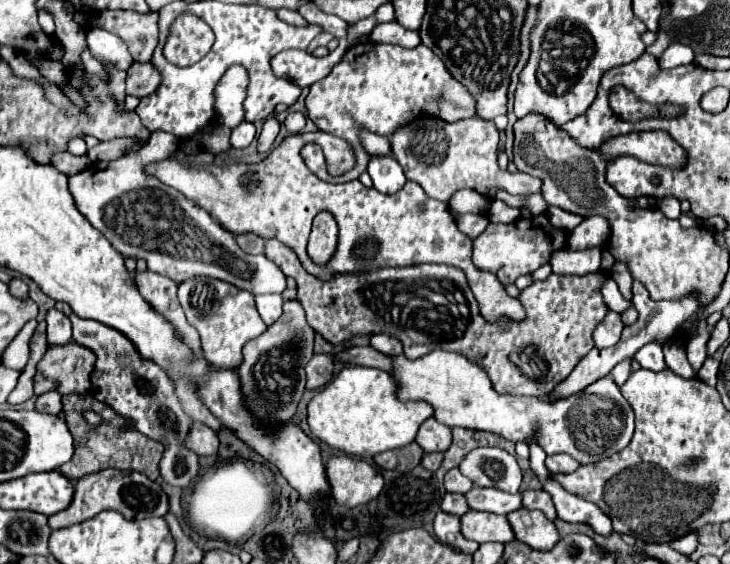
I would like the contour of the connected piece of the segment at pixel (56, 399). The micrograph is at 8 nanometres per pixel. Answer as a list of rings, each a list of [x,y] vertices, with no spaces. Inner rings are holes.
[[[46,392],[42,396],[36,398],[36,410],[38,412],[48,412],[48,414],[60,414],[62,412],[62,396],[58,396],[56,392]]]

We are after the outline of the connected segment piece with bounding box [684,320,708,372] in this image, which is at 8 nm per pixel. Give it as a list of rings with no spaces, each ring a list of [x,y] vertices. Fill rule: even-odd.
[[[702,320],[698,324],[696,336],[688,336],[688,340],[684,340],[684,346],[688,350],[688,362],[696,372],[702,368],[706,360],[706,342],[708,342],[708,328],[706,328],[706,322]]]

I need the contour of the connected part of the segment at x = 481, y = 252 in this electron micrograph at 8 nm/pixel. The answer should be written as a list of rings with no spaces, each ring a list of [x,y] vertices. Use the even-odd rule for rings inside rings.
[[[546,216],[518,218],[512,224],[488,224],[488,228],[474,240],[472,260],[480,270],[494,272],[502,284],[512,284],[518,276],[532,274],[546,264],[552,252],[566,246],[566,232],[554,228]]]

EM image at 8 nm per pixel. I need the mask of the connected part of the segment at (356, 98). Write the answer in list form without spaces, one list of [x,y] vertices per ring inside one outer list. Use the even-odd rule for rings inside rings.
[[[360,42],[348,48],[342,62],[334,66],[330,76],[310,86],[306,110],[308,118],[318,126],[318,130],[346,140],[356,152],[356,166],[338,178],[330,176],[326,166],[308,166],[320,180],[340,184],[358,178],[366,170],[368,152],[358,142],[358,126],[382,136],[390,136],[400,124],[416,118],[420,112],[448,122],[472,118],[474,98],[450,76],[442,60],[424,44],[408,50],[392,44]]]

